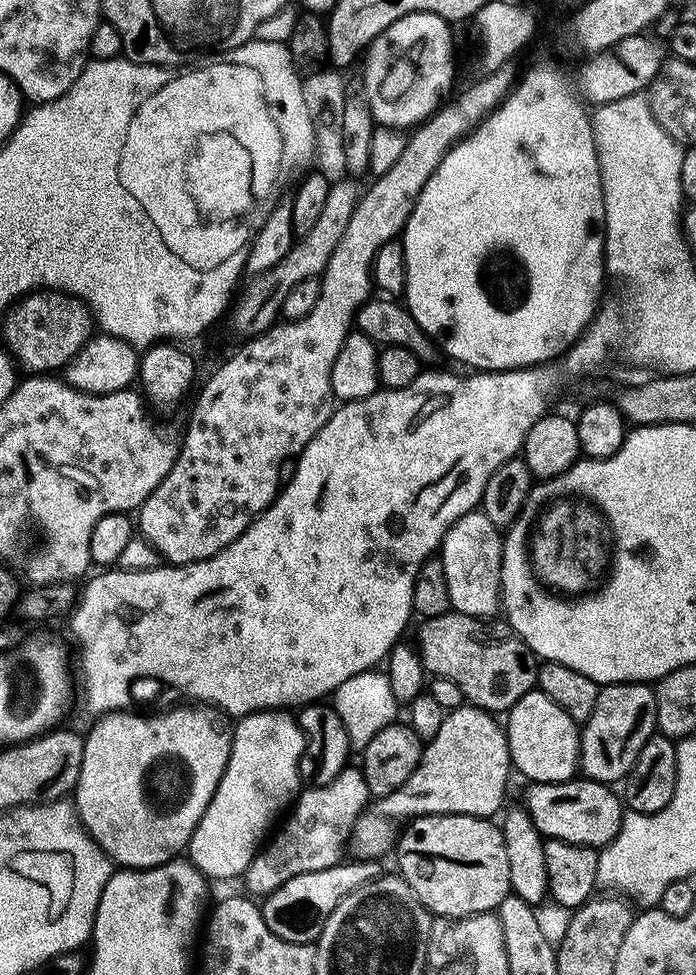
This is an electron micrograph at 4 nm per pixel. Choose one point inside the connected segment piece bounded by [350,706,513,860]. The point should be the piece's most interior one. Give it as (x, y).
(463, 771)

